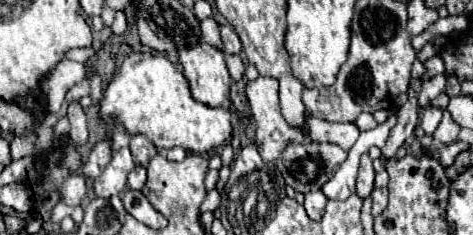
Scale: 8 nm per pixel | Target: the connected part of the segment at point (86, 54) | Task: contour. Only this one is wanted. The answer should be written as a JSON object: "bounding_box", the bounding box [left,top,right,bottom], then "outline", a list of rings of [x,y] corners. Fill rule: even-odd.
{"bounding_box":[66,47,96,65],"outline":[[[88,47],[88,49],[72,49],[72,51],[66,53],[66,59],[72,59],[72,61],[84,63],[84,65],[90,65],[90,59],[96,55],[92,51],[94,51],[92,47]]]}

